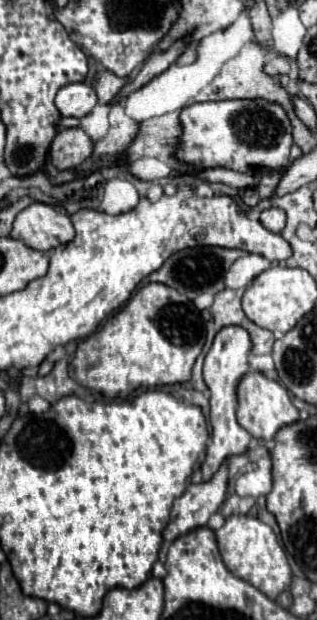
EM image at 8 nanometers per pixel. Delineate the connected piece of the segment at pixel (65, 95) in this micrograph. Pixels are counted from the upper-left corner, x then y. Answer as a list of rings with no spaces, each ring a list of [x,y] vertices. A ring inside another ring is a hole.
[[[68,84],[62,88],[56,96],[56,106],[62,116],[74,116],[84,118],[92,112],[92,108],[98,104],[96,90],[90,84]]]

